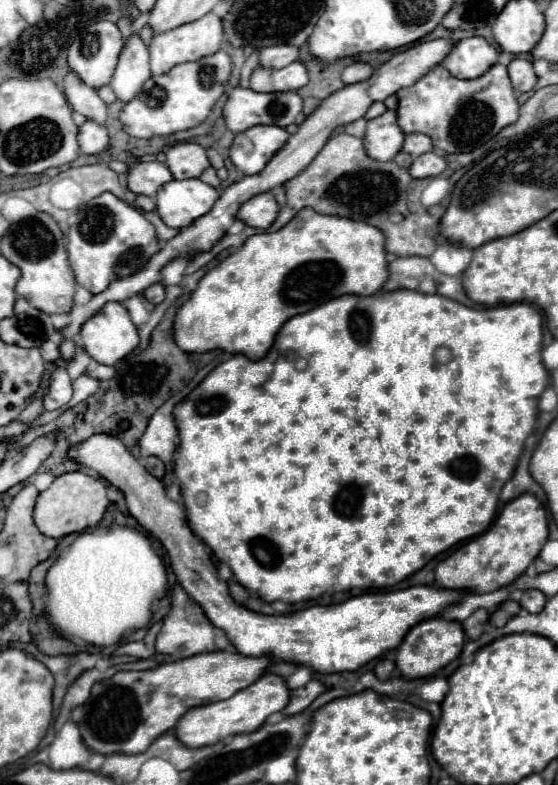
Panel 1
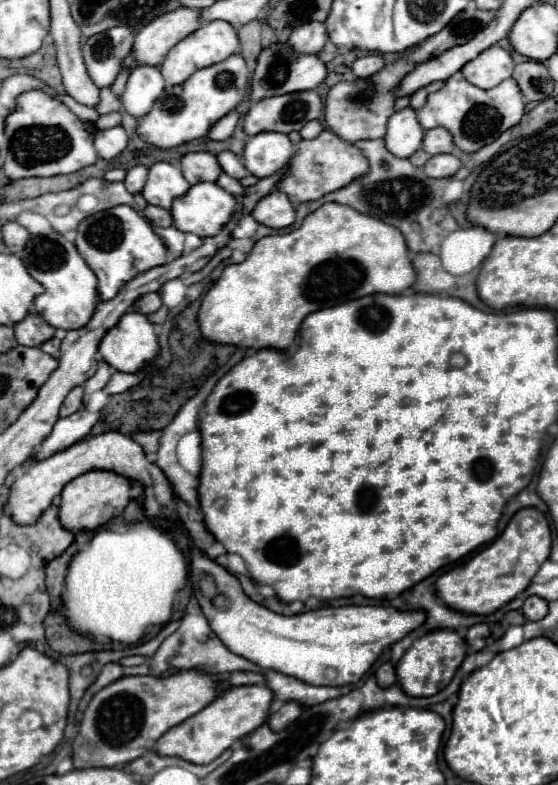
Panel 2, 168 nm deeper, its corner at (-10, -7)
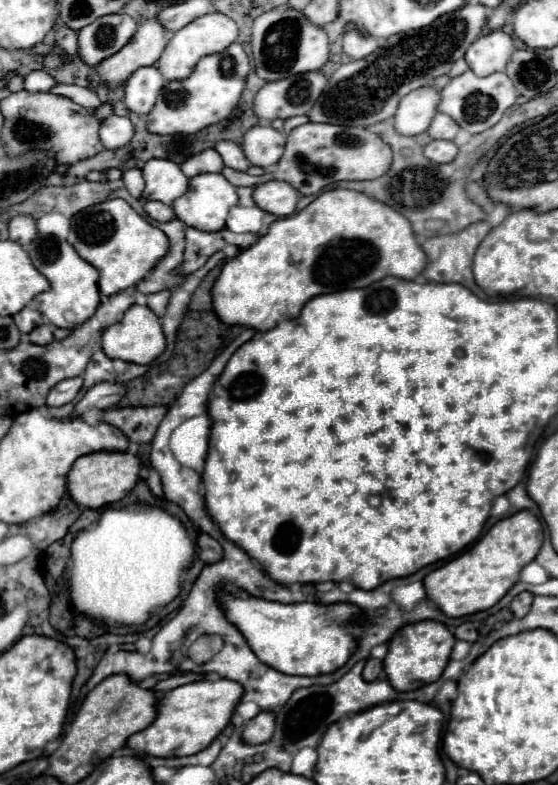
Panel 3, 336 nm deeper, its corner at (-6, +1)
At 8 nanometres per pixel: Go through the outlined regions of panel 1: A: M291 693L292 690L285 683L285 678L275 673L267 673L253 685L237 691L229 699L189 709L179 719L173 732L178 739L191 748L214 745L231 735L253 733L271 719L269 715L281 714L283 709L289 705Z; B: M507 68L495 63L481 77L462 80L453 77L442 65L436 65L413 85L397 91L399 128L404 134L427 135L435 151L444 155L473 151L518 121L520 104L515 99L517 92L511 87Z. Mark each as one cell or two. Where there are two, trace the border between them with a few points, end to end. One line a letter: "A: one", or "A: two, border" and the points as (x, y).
A: one
B: one

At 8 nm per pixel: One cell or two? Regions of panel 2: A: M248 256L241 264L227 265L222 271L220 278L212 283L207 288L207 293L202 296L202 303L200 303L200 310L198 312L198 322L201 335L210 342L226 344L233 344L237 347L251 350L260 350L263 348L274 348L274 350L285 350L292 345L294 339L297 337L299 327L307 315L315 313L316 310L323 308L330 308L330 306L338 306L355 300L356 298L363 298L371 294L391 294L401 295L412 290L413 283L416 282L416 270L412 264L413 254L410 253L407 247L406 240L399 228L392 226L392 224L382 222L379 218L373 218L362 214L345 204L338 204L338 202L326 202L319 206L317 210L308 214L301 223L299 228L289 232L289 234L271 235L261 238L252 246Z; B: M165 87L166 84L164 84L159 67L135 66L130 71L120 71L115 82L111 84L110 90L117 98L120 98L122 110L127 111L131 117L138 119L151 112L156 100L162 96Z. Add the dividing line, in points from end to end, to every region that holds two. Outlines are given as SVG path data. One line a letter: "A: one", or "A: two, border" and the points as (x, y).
A: one
B: two, border (130, 71), (125, 85), (120, 99)

